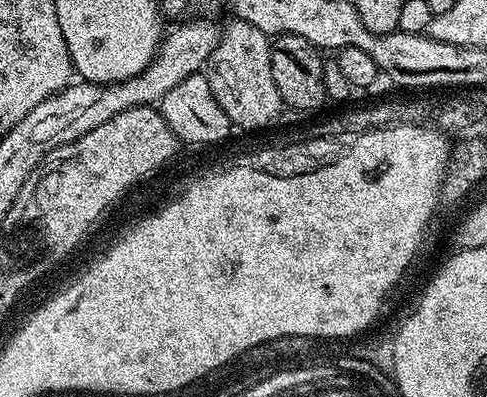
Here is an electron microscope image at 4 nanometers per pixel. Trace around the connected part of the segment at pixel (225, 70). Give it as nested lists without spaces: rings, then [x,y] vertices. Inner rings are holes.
[[[233,20],[229,27],[220,31],[221,39],[211,52],[203,71],[206,80],[219,100],[219,108],[227,112],[234,127],[242,126],[245,130],[261,130],[269,126],[283,111],[279,88],[275,88],[275,76],[271,76],[270,35],[263,33],[255,24]]]

